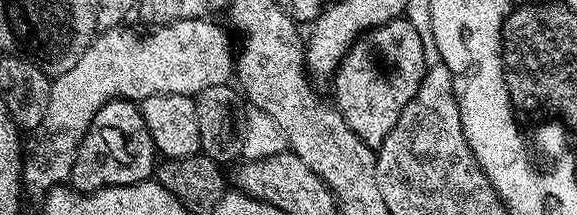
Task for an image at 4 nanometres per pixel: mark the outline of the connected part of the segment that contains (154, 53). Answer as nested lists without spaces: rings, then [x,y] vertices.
[[[190,17],[180,21],[168,21],[160,24],[152,33],[138,37],[130,33],[127,27],[104,29],[91,42],[91,46],[77,59],[74,67],[69,67],[65,75],[54,78],[49,91],[49,107],[45,107],[45,115],[41,123],[26,138],[23,151],[23,187],[26,196],[42,199],[53,189],[66,186],[71,180],[73,163],[79,150],[85,131],[89,131],[89,123],[101,107],[110,101],[134,101],[141,103],[153,95],[185,95],[195,97],[205,87],[226,85],[232,80],[237,60],[236,50],[231,49],[232,34],[222,29],[217,22],[207,17]]]

